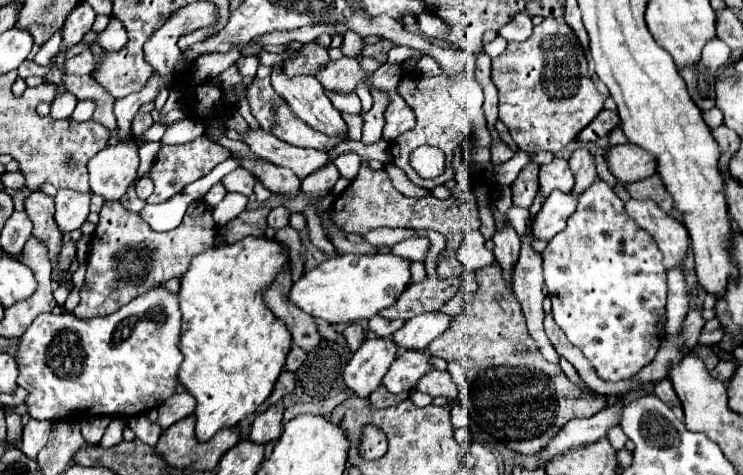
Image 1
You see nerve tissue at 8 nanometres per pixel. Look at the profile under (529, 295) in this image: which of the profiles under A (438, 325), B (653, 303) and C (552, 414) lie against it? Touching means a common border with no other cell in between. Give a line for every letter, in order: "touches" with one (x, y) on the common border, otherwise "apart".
A: apart
B: touches (542, 272)
C: touches (528, 331)

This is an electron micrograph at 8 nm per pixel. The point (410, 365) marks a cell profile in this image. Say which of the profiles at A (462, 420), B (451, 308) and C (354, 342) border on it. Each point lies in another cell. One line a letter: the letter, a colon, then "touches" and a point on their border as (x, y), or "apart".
A: apart
B: apart
C: apart

